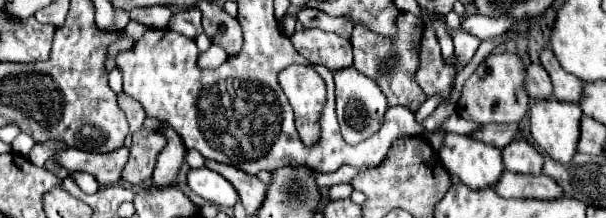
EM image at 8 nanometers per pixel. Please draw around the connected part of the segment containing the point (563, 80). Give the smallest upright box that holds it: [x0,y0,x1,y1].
[541,47,583,103]

